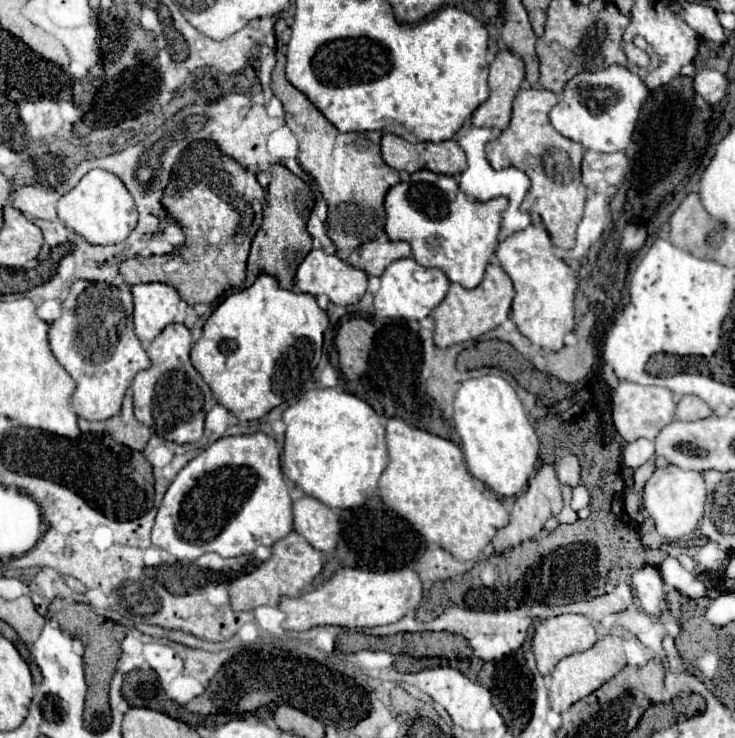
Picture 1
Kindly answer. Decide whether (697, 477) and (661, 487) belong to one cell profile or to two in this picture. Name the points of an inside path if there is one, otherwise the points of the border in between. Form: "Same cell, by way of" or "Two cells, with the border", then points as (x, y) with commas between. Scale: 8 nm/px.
Same cell, by way of (679, 485)

